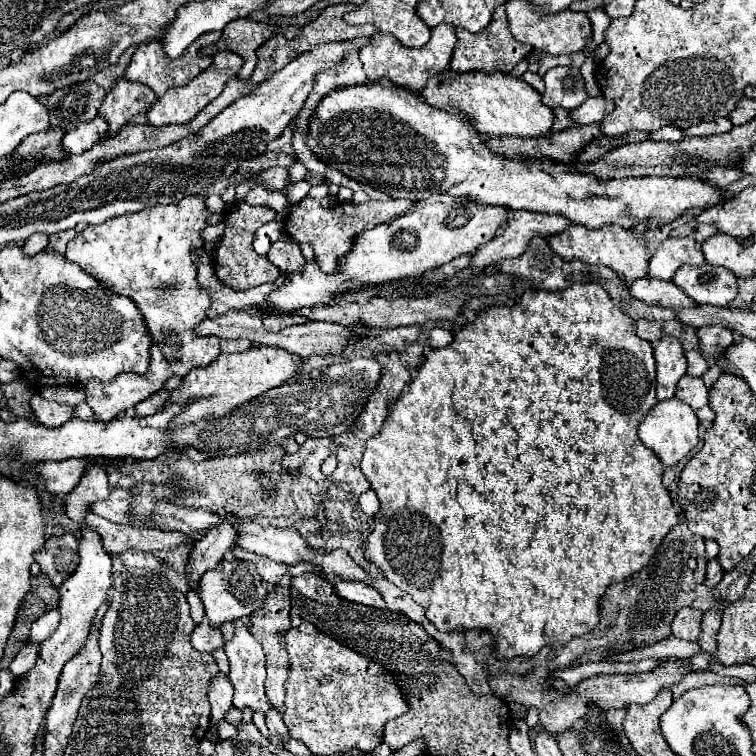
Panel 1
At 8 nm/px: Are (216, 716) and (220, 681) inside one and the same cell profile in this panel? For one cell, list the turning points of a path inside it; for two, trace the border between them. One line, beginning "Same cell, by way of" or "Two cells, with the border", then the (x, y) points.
Same cell, by way of (214, 699)

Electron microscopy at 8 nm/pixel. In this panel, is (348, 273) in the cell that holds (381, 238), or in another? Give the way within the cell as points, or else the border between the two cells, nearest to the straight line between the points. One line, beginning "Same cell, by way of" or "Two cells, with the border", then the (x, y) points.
Same cell, by way of (369, 266)

